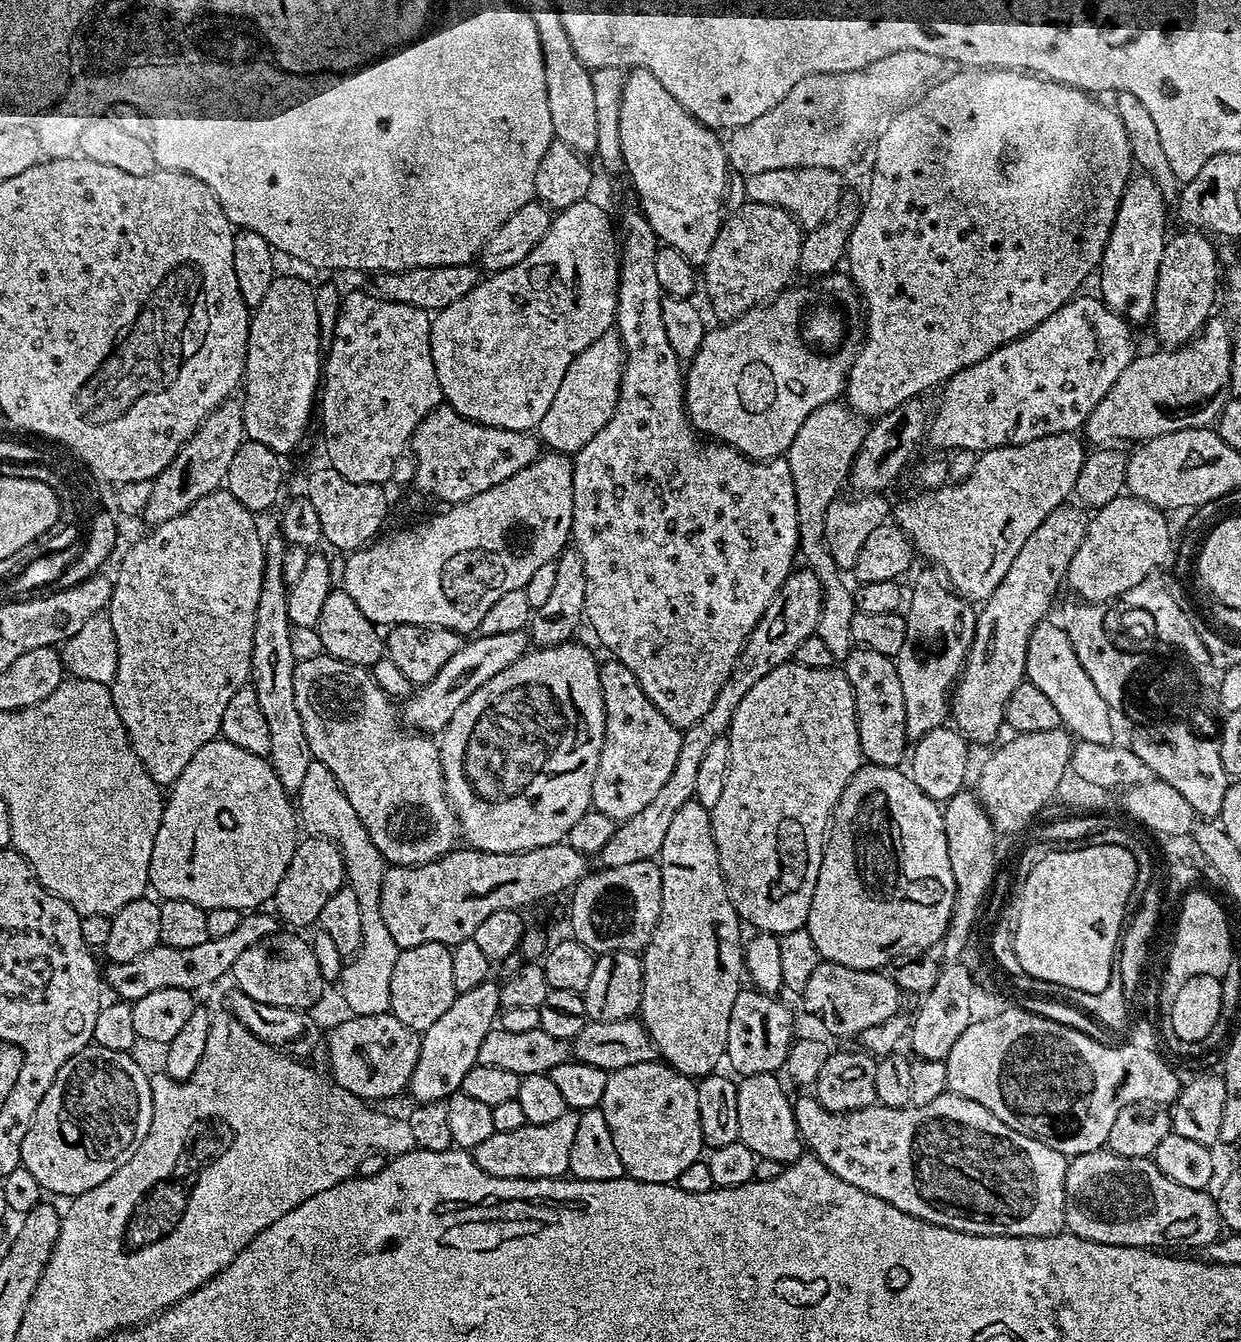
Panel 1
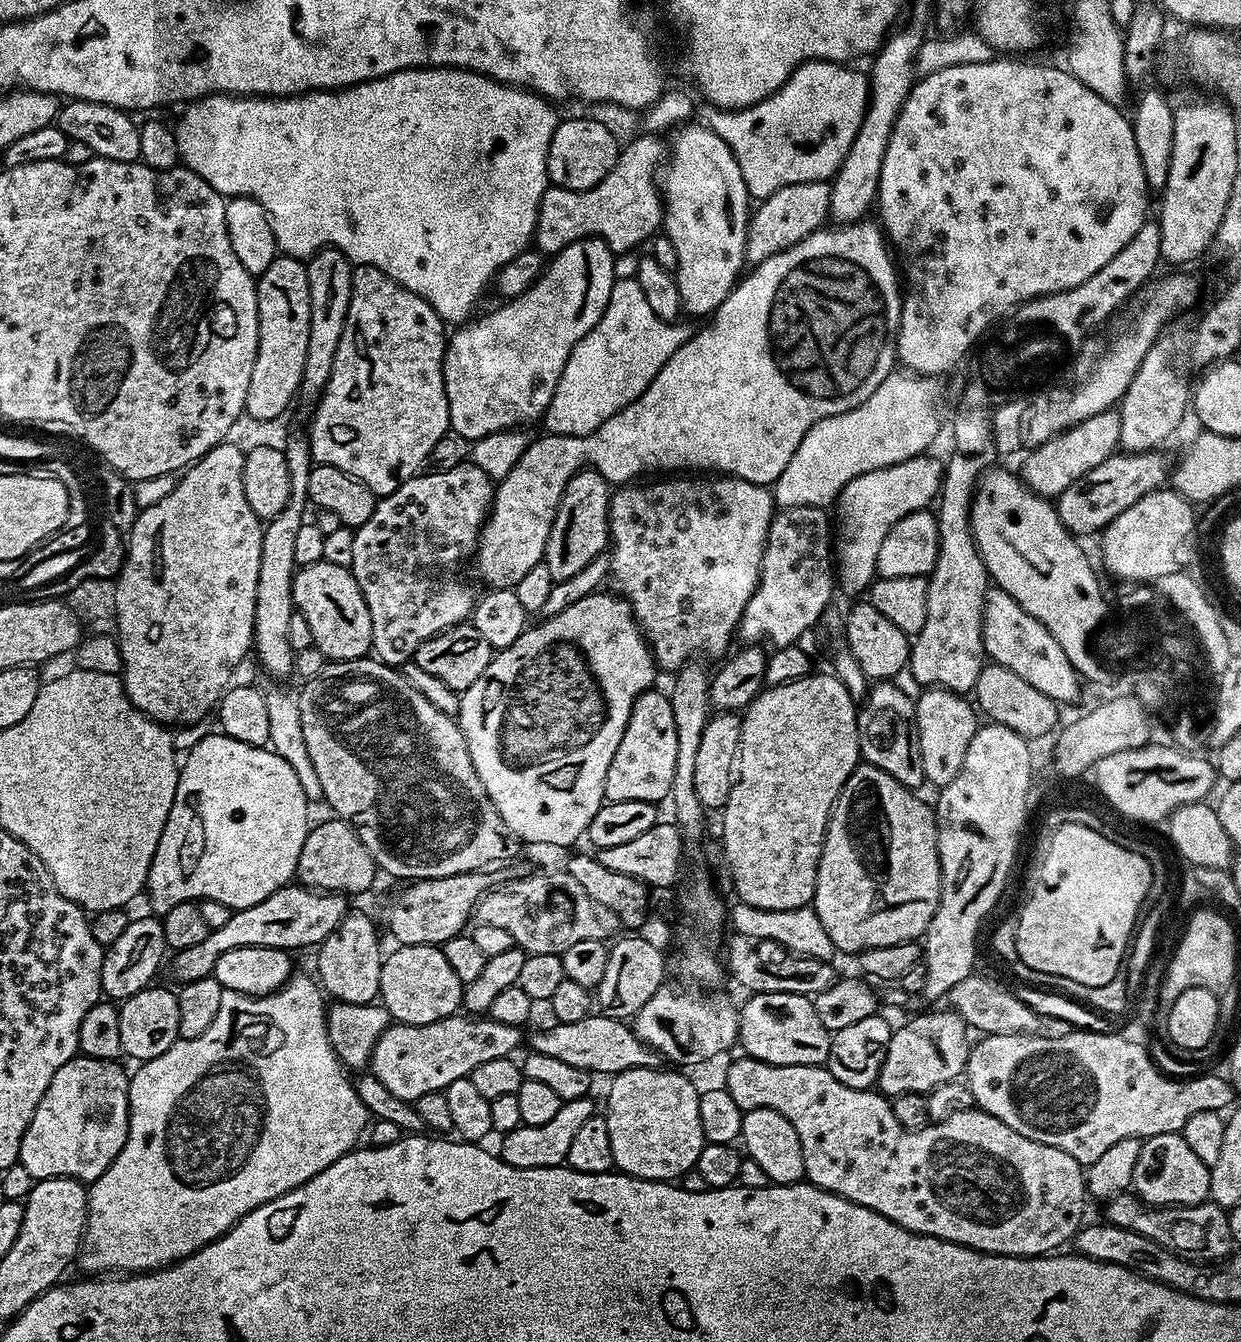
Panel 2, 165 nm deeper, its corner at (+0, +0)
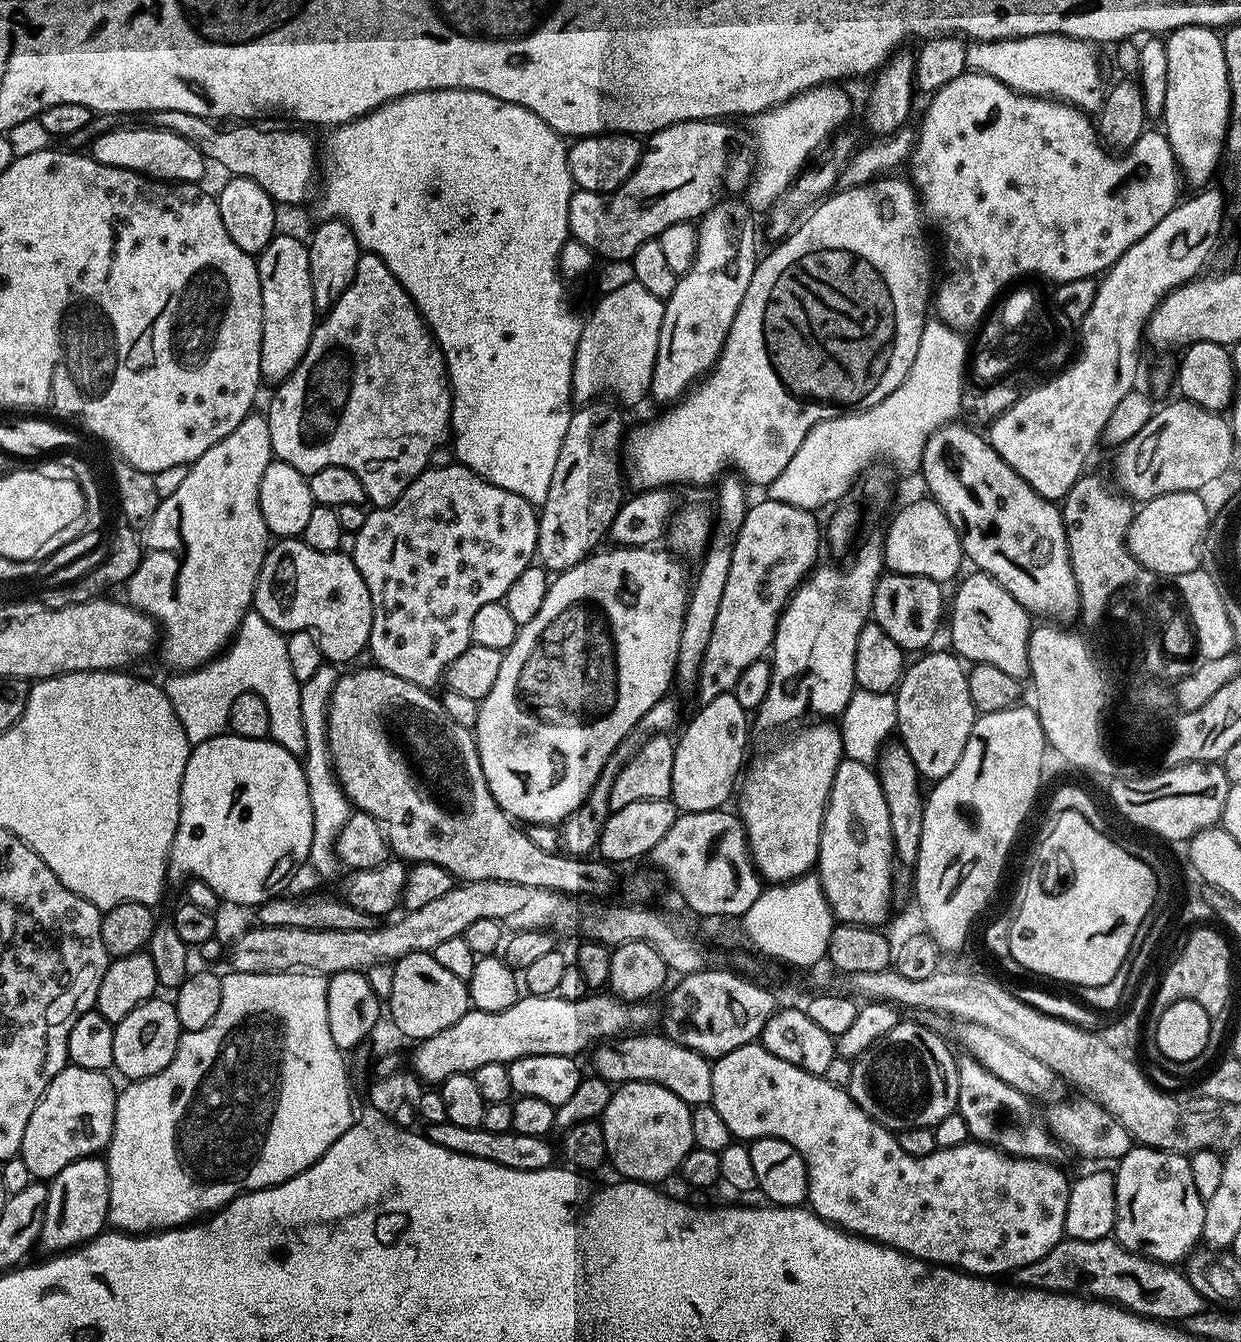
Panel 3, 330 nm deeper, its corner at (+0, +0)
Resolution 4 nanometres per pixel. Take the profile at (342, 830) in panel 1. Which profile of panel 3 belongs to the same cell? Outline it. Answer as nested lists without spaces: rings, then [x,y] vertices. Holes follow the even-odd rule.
[[[255,610],[245,614],[231,644],[221,655],[198,668],[181,671],[179,676],[178,711],[182,730],[186,730],[186,738],[192,745],[221,735],[228,722],[233,698],[240,692],[256,692],[266,702],[266,710],[270,710],[271,739],[297,758],[303,757],[306,751],[306,726],[302,722],[301,681],[296,680],[290,671],[285,633],[270,626],[270,622],[266,622],[266,618],[259,616]]]

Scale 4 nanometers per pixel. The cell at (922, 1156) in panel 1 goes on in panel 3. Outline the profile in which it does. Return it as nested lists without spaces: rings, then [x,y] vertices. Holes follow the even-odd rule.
[[[753,1042],[746,1046],[738,1046],[738,1050],[730,1050],[725,1056],[715,1057],[712,1064],[712,1105],[718,1110],[730,1126],[733,1137],[740,1142],[751,1142],[763,1136],[774,1136],[790,1142],[798,1154],[806,1162],[808,1171],[808,1198],[807,1203],[813,1212],[819,1214],[823,1220],[846,1232],[854,1232],[867,1240],[877,1240],[880,1244],[889,1244],[899,1252],[907,1256],[917,1256],[919,1260],[927,1260],[929,1264],[942,1264],[950,1268],[958,1268],[962,1272],[970,1272],[973,1276],[987,1276],[1000,1278],[1003,1272],[1011,1273],[1017,1268],[1026,1266],[1030,1262],[1038,1262],[1054,1247],[1059,1240],[1065,1239],[1064,1223],[1066,1222],[1066,1202],[1068,1201],[1069,1177],[1064,1177],[1064,1172],[1050,1160],[1031,1160],[1025,1156],[1010,1156],[990,1144],[969,1142],[950,1146],[949,1148],[937,1148],[936,1151],[925,1156],[911,1156],[902,1150],[899,1139],[889,1129],[883,1128],[866,1110],[862,1110],[854,1102],[847,1087],[831,1084],[829,1077],[824,1074],[807,1072],[798,1064],[791,1064],[766,1050],[764,1045]]]

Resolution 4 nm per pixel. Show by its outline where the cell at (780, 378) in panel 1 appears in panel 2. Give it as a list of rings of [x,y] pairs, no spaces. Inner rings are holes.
[[[861,222],[858,224],[845,224],[843,226],[824,226],[819,231],[814,231],[809,234],[804,240],[799,242],[795,247],[788,248],[784,252],[780,252],[773,257],[766,258],[764,262],[757,263],[752,268],[753,272],[748,277],[741,279],[739,283],[732,289],[732,292],[723,302],[719,304],[716,311],[711,313],[710,319],[707,321],[708,328],[701,330],[697,336],[689,335],[685,339],[684,343],[680,345],[679,350],[672,355],[666,362],[666,366],[662,366],[662,370],[658,370],[658,374],[650,382],[650,386],[646,386],[646,390],[643,394],[634,402],[630,402],[622,410],[618,410],[618,414],[614,414],[610,418],[606,418],[606,422],[602,422],[602,426],[598,426],[596,432],[591,432],[585,436],[554,436],[551,434],[543,434],[537,440],[533,439],[529,443],[528,448],[522,454],[522,458],[518,458],[518,462],[510,470],[510,474],[506,474],[503,480],[499,481],[495,485],[494,495],[492,497],[492,507],[489,511],[488,518],[484,522],[483,528],[480,530],[480,538],[476,542],[476,550],[474,553],[474,561],[476,560],[476,572],[481,576],[482,579],[488,583],[489,589],[494,588],[510,588],[515,589],[518,582],[522,582],[522,578],[533,566],[538,566],[542,563],[544,558],[544,551],[546,550],[546,538],[550,538],[550,526],[554,522],[554,514],[558,510],[558,502],[562,498],[562,494],[566,490],[566,486],[570,482],[570,478],[574,478],[574,474],[579,472],[581,468],[587,468],[589,466],[596,469],[597,472],[607,473],[609,471],[608,464],[612,464],[612,476],[610,472],[610,480],[613,485],[616,486],[627,486],[633,482],[639,481],[647,472],[656,472],[661,468],[661,473],[664,474],[676,474],[679,468],[701,468],[701,473],[704,474],[723,474],[725,476],[736,476],[739,480],[745,480],[746,482],[754,482],[755,484],[763,484],[765,486],[775,485],[776,479],[782,474],[782,470],[786,470],[786,462],[790,462],[790,458],[794,458],[794,450],[798,450],[798,442],[802,442],[802,438],[806,438],[806,434],[812,427],[818,422],[822,422],[822,418],[830,418],[834,414],[842,414],[846,410],[850,410],[854,406],[858,406],[862,402],[866,402],[870,398],[870,394],[874,394],[874,390],[878,390],[880,383],[885,380],[887,376],[893,375],[894,368],[894,344],[890,339],[890,328],[888,332],[888,316],[884,313],[884,296],[880,293],[880,280],[888,280],[892,276],[892,268],[894,272],[894,262],[890,257],[890,248],[886,243],[886,237],[879,227],[875,223],[868,224],[869,222]]]

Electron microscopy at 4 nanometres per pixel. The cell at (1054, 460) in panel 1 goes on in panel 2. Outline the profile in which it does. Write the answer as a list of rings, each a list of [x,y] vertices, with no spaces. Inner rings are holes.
[[[1116,410],[1099,412],[1073,428],[1067,428],[1056,436],[1050,437],[1045,444],[1031,449],[1023,457],[1024,472],[1022,479],[1033,492],[1045,498],[1059,498],[1070,486],[1070,482],[1078,482],[1082,474],[1090,474],[1094,466],[1102,466],[1106,458],[1110,458],[1120,448],[1120,413]]]

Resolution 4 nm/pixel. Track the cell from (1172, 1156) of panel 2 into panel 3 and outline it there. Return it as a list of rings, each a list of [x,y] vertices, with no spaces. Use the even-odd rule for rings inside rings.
[[[1133,1146],[1125,1156],[1119,1157],[1116,1166],[1115,1239],[1119,1240],[1123,1248],[1137,1252],[1140,1256],[1149,1256],[1164,1264],[1179,1265],[1201,1243],[1203,1234],[1205,1200],[1200,1197],[1198,1190],[1194,1190],[1194,1177],[1190,1174],[1188,1156],[1178,1152],[1163,1152],[1161,1148]]]

